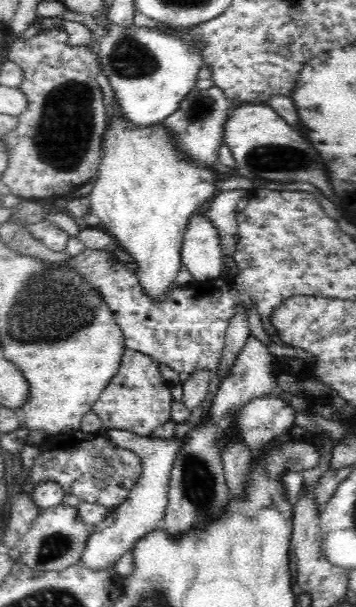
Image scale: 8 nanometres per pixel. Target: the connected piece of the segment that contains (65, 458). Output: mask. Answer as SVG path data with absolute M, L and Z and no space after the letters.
M106 428L98 432L73 430L58 435L49 435L38 446L40 454L28 470L28 479L39 485L41 482L57 482L65 494L74 494L89 503L98 503L106 508L115 508L128 498L139 472L139 458L132 451L120 448L111 442Z

